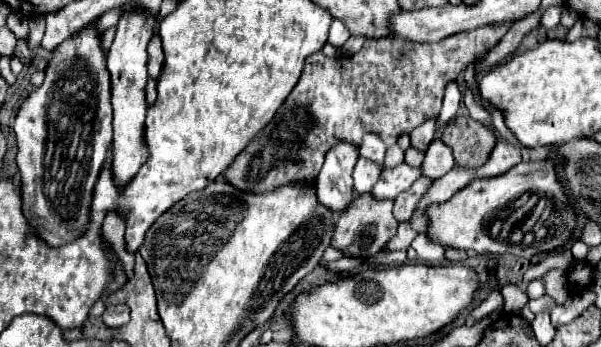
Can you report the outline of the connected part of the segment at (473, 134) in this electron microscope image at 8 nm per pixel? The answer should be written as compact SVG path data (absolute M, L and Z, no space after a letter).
M455 117L451 119L443 133L441 133L441 141L453 149L453 157L455 157L455 165L467 165L471 169L477 169L479 165L483 165L487 161L487 157L491 155L491 149L495 147L495 137L493 133L483 127L481 123L469 119L469 117Z

